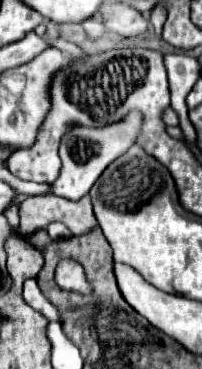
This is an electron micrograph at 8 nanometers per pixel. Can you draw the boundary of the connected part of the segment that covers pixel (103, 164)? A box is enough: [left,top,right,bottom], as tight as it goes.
[49,112,143,200]

